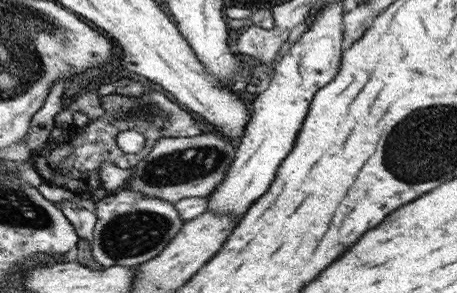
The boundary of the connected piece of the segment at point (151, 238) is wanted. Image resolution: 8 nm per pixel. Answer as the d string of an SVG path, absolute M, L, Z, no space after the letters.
M118 189L105 195L95 203L95 225L90 239L91 253L94 260L104 268L111 266L135 266L152 259L173 239L184 224L174 209L174 204L159 198L150 198L141 192Z

